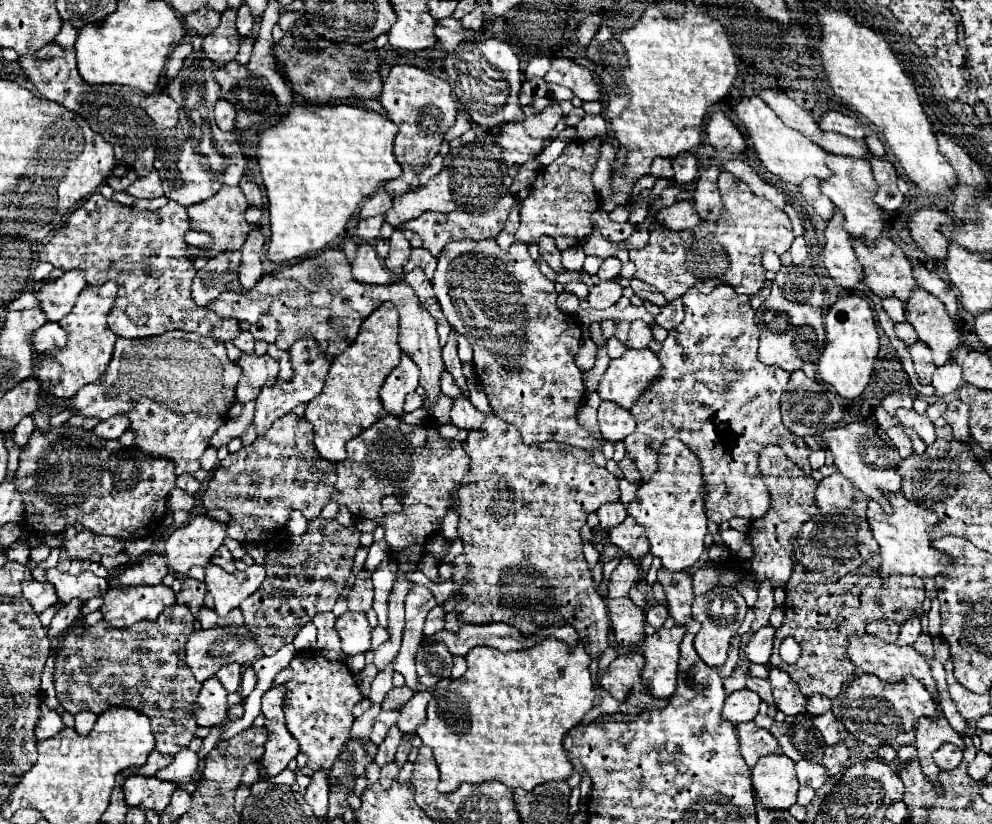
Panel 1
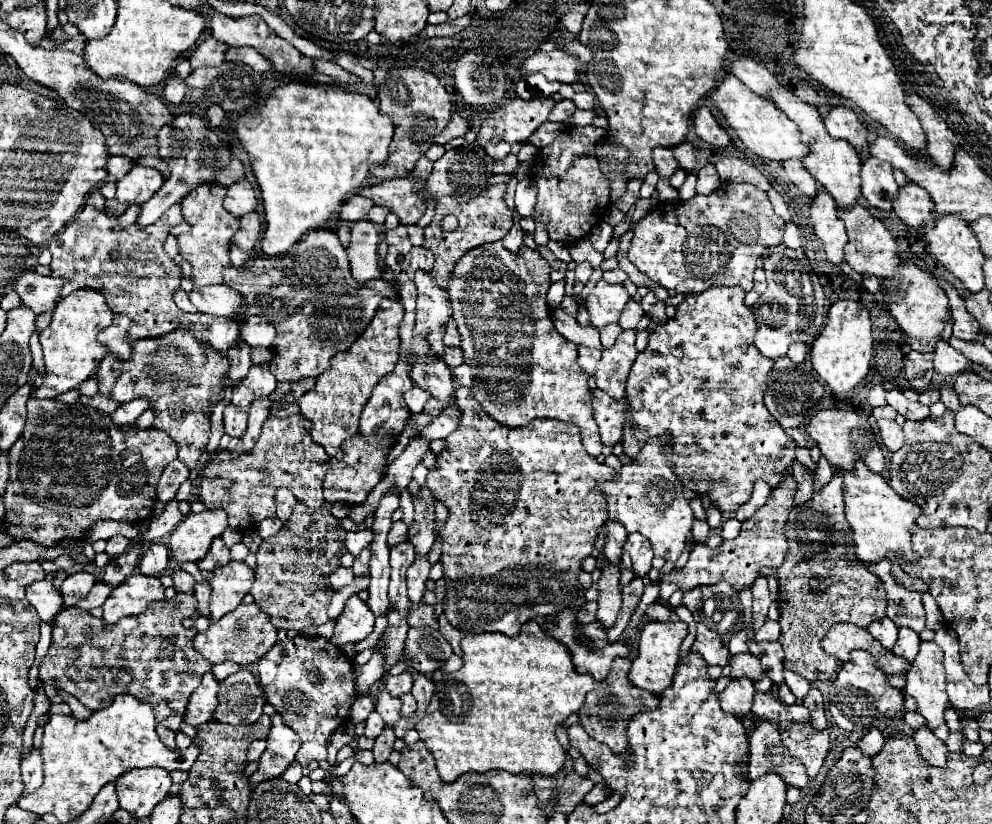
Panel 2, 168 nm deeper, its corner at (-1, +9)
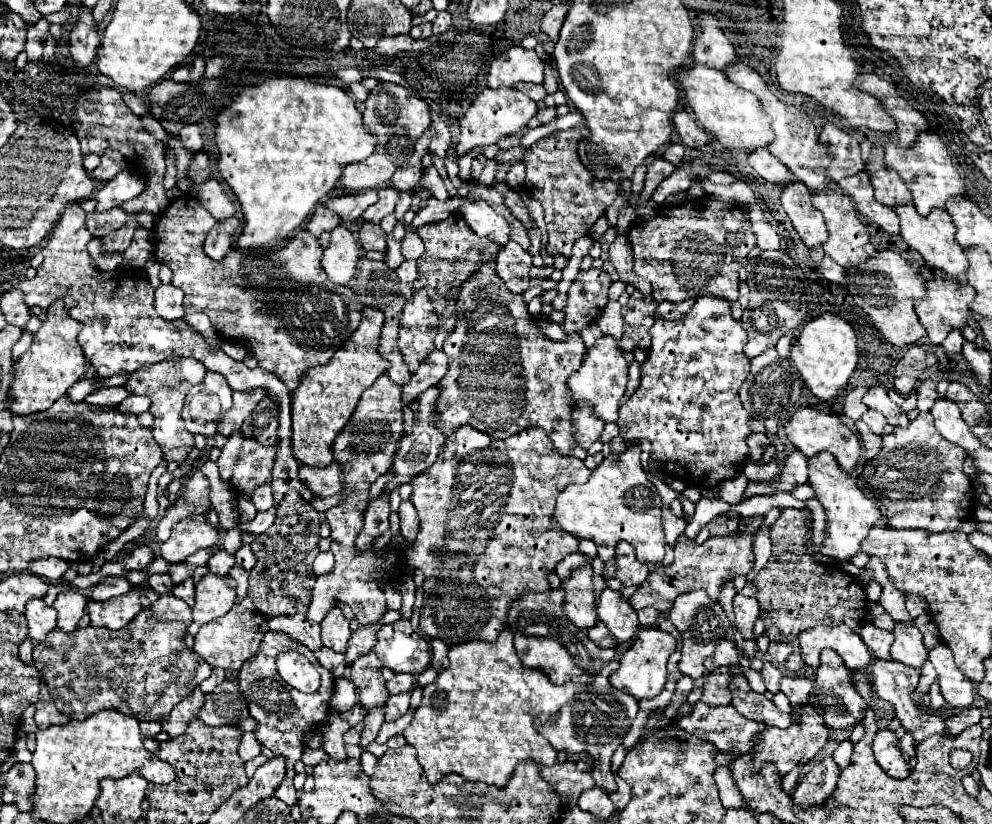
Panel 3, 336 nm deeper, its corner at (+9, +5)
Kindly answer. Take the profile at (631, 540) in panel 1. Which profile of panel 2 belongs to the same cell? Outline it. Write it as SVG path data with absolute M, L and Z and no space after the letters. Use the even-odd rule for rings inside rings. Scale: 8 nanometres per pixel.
M630 533L626 543L624 543L624 551L632 557L632 567L634 567L634 573L640 575L640 577L646 577L648 571L650 571L650 561L654 557L654 551L652 551L652 545L650 541L644 537L644 535L634 535Z

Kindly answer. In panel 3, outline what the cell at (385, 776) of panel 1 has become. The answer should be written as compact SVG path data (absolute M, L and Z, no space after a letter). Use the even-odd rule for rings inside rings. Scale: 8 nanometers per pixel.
M374 707L374 709L370 709L366 713L366 717L364 717L364 731L362 731L362 743L360 743L362 749L374 741L374 737L376 737L376 733L378 733L382 723L384 723L384 711L380 707Z

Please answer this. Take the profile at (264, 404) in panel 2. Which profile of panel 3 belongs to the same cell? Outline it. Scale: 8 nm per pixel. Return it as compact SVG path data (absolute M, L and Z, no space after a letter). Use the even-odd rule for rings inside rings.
M236 431L236 433L228 439L228 443L226 443L224 449L222 449L222 455L220 455L218 461L216 461L218 471L220 471L220 479L222 479L224 483L228 483L230 477L232 477L232 471L234 471L236 457L238 457L238 451L240 451L242 441L244 441L244 437L240 435L240 431Z

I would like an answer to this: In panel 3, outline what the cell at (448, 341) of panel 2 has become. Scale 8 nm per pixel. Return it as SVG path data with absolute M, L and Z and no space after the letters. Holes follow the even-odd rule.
M460 215L448 217L446 221L424 225L418 229L418 237L424 241L426 251L416 261L418 263L418 281L414 283L416 289L426 289L432 297L438 313L440 313L440 326L437 332L437 345L442 346L447 335L452 333L456 323L456 299L458 291L474 273L478 273L482 263L494 261L498 255L498 247L490 245L490 241L482 241L468 225L462 221ZM448 331L448 332L447 332Z

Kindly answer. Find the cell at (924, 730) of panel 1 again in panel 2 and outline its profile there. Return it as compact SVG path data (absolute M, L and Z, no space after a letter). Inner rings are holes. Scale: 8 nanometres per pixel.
M922 641L914 661L916 669L910 669L906 673L908 683L904 691L916 699L916 711L926 717L928 727L936 729L938 725L946 723L944 715L948 707L942 649L934 641Z

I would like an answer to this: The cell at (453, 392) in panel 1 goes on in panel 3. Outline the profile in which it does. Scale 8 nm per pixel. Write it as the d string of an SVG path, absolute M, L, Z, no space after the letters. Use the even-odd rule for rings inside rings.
M362 221L358 229L358 245L364 251L382 251L386 253L386 233L380 229L380 225L372 221Z

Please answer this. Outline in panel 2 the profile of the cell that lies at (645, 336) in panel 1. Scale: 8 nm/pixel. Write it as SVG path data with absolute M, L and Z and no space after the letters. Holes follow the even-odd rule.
M630 299L628 305L626 305L624 311L622 311L622 317L620 317L618 325L620 325L622 329L636 329L642 317L644 317L644 309L642 309L634 299Z

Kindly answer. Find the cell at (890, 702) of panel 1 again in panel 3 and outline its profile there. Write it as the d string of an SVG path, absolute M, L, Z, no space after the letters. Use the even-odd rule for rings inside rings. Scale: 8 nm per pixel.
M824 649L820 653L820 667L816 669L816 681L808 695L808 701L810 701L810 705L814 705L818 709L818 713L822 713L822 717L830 729L852 727L852 725L860 723L866 713L866 703L862 701L862 697L850 683L850 675L852 675L852 671L846 669L846 665L842 665L842 659L832 649Z

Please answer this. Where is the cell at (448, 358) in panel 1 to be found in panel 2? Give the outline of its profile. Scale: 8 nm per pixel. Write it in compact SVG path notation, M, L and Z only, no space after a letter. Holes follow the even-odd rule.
M458 385L458 389L456 389L456 403L460 405L460 411L462 411L460 427L456 429L456 433L450 433L450 437L446 437L446 449L438 455L438 469L436 469L436 473L428 473L428 479L426 479L426 487L448 509L448 521L446 521L444 529L438 533L438 537L442 539L440 561L444 565L444 577L448 579L446 597L444 597L444 615L462 633L500 631L500 633L512 637L512 635L518 635L522 625L526 621L532 621L534 617L560 613L560 611L572 609L572 607L576 611L582 609L586 605L586 591L582 589L582 585L578 581L578 575L582 573L582 559L592 553L598 529L608 519L606 497L596 487L606 481L612 481L616 477L616 471L604 463L598 463L592 455L586 453L586 449L582 447L580 431L572 423L564 423L564 421L556 421L556 419L536 419L536 421L530 421L526 427L518 427L518 429L500 425L486 411L480 409L480 403L474 399L472 389L468 389L464 385Z

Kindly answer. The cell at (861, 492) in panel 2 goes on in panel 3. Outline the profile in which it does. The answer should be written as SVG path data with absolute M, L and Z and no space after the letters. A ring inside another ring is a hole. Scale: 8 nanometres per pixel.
M820 451L818 455L808 459L808 485L816 491L816 499L824 507L826 513L826 529L820 553L832 559L848 559L860 551L860 543L868 535L870 527L882 519L878 507L872 499L868 499L854 483L854 479L838 467L832 453Z

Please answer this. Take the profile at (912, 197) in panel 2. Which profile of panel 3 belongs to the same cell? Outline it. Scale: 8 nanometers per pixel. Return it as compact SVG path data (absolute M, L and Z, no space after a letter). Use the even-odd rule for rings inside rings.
M880 143L872 145L872 153L866 163L866 173L868 173L870 183L874 187L874 197L880 203L884 203L888 207L912 203L912 197L910 197L906 183L900 179L900 175L896 171L886 167L884 147Z

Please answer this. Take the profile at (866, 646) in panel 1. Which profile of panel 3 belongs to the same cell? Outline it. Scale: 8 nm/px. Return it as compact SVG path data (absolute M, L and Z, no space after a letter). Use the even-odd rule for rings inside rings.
M816 625L804 629L798 635L798 641L800 641L800 655L808 667L818 667L818 653L822 649L836 651L844 661L844 665L852 671L866 669L866 665L872 659L860 635L846 625L838 625L838 627Z

